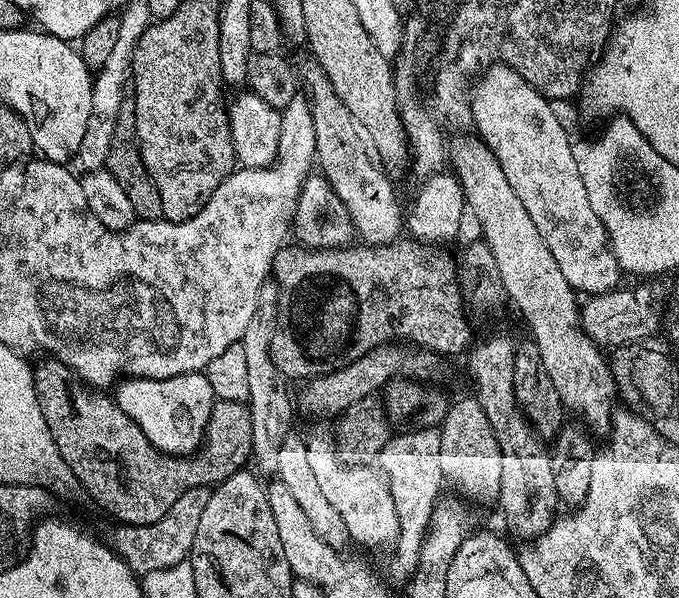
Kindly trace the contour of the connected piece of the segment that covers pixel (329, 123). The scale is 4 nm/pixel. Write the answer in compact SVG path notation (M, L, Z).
M309 62L301 71L301 79L306 84L305 93L311 106L314 122L316 164L331 184L331 188L350 214L352 227L367 245L388 244L397 239L404 228L402 208L398 206L389 175L371 154L363 135L353 120L353 116L321 70L320 65Z

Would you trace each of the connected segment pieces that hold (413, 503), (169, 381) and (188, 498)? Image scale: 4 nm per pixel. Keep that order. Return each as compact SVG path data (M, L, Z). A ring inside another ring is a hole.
M416 426L411 430L401 432L404 433L401 436L393 435L389 439L388 445L380 451L378 468L389 482L400 527L400 533L394 543L396 553L392 556L392 576L394 579L404 582L415 570L419 558L419 548L428 532L431 514L442 496L440 487L445 487L446 481L442 474L439 431L435 427Z
M187 372L161 380L138 378L137 376L124 378L115 385L114 399L118 407L131 420L138 422L142 434L146 434L146 438L150 438L150 442L159 452L168 452L172 456L191 456L203 444L204 431L208 429L214 403L212 387L204 372Z
M208 488L186 490L182 498L178 498L178 502L174 502L174 506L170 506L170 510L166 510L162 518L158 518L158 522L150 522L146 526L117 523L112 532L110 547L123 558L126 566L130 566L130 570L137 574L165 570L166 567L187 561L192 555L198 518L202 518L202 510L206 510L208 494Z

